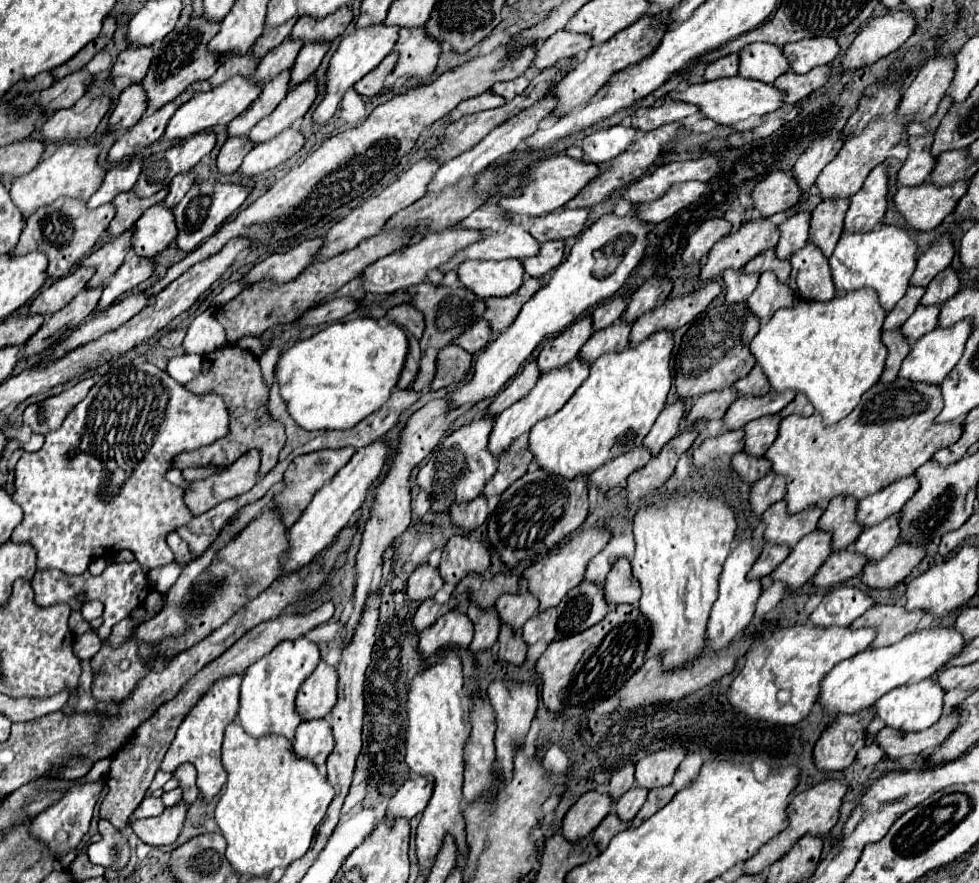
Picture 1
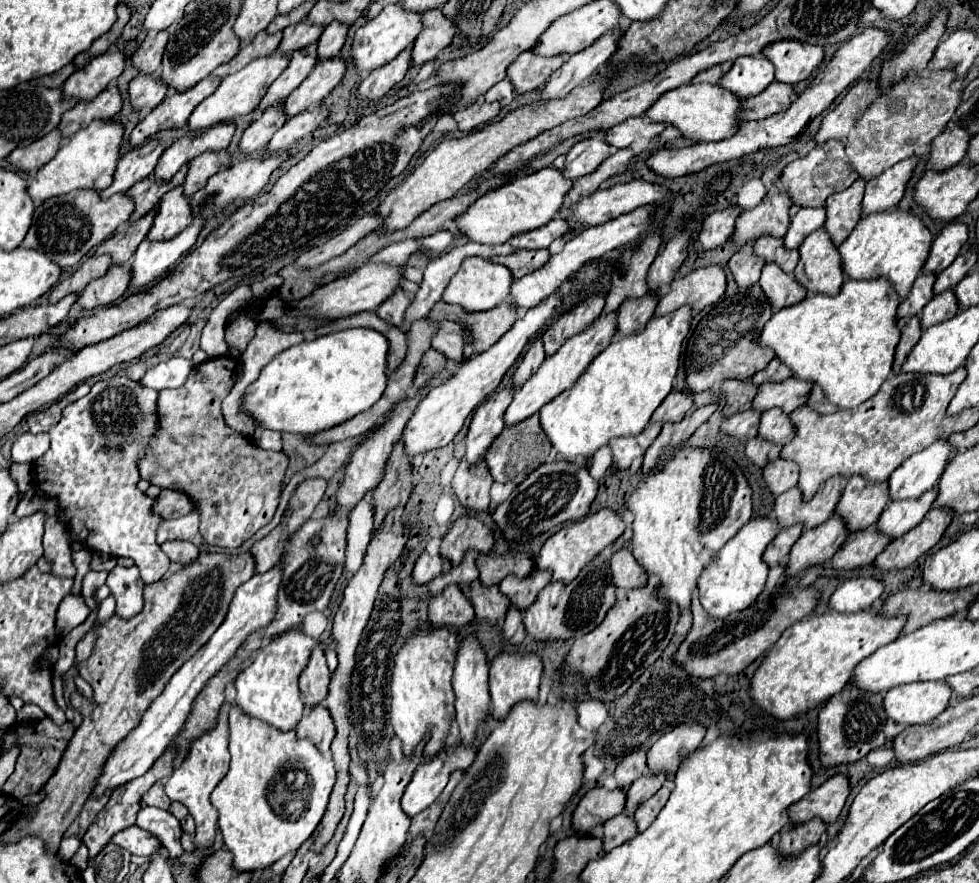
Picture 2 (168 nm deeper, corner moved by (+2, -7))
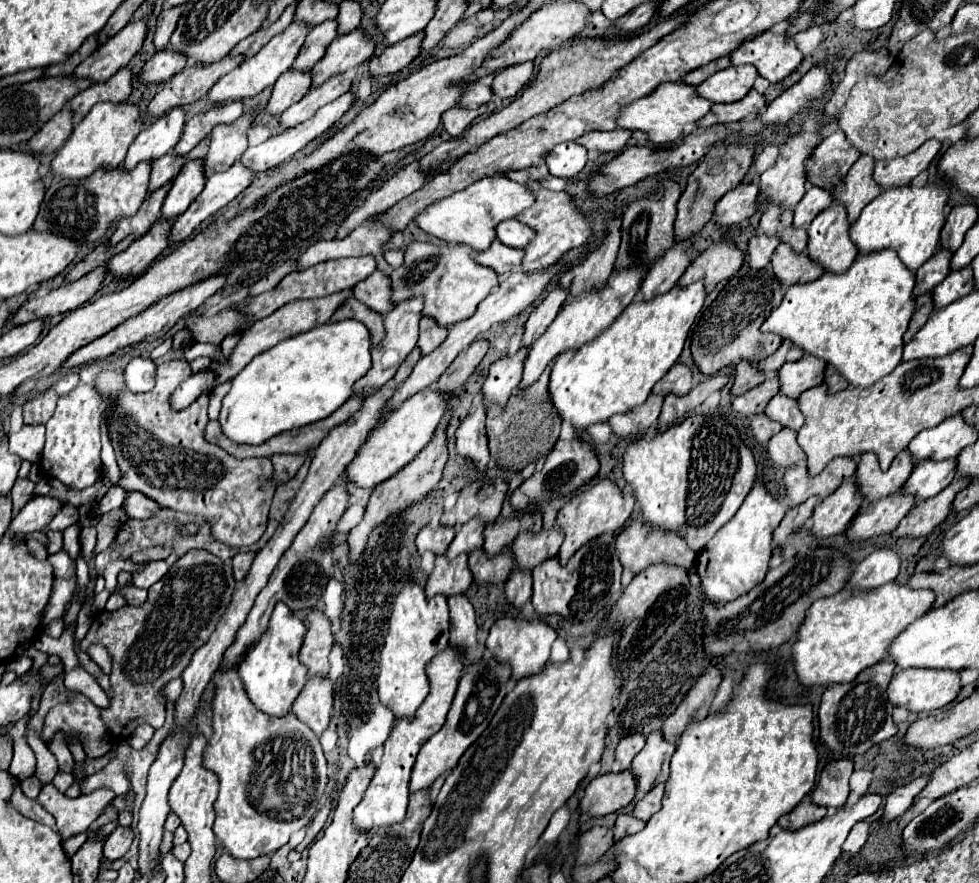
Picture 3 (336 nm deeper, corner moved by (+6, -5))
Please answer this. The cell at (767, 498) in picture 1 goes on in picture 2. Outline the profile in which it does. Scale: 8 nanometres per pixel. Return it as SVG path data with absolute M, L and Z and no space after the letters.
M779 458L763 468L763 480L765 480L771 496L777 498L779 494L797 486L799 468L797 468L797 464Z

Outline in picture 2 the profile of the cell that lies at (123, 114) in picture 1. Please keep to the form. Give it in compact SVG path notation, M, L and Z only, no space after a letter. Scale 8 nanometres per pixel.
M141 74L129 84L129 102L141 118L151 112L165 94L167 86L157 78L157 74Z

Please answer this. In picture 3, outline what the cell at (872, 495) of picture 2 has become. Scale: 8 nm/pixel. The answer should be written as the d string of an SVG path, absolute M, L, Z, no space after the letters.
M907 448L895 456L887 472L879 468L879 458L873 452L865 452L857 466L857 484L867 502L873 502L897 492L907 482L907 476L911 476L913 468L915 464L911 464L911 452L907 452Z

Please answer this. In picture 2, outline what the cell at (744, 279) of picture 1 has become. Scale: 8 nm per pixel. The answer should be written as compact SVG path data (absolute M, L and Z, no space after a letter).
M739 250L731 256L727 266L729 266L739 290L747 290L759 282L763 264L765 262L761 258L755 258L749 250Z

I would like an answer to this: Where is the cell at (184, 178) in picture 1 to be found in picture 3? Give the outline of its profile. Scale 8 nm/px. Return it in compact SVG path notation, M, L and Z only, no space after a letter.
M251 110L239 116L235 124L213 128L211 146L205 156L207 176L211 176L213 172L227 170L237 158L241 158L241 154L247 150L247 130L255 118L257 118L257 110Z

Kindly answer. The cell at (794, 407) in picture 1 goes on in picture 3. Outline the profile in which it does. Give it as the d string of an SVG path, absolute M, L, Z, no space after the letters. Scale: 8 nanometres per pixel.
M827 366L825 376L827 376L827 386L829 386L831 392L837 392L837 390L843 390L843 388L849 386L849 382L833 366Z

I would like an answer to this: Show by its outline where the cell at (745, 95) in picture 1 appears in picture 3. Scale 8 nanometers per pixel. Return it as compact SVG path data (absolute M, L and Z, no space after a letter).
M665 82L645 98L639 98L631 104L623 104L623 112L619 114L617 126L625 130L641 130L653 144L669 144L683 138L683 128L695 126L695 122L701 120L709 110L711 102L697 96L693 86L683 82Z

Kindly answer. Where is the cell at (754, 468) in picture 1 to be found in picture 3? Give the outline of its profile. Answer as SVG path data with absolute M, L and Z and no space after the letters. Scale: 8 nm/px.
M761 412L759 416L753 416L753 420L751 420L751 430L753 430L753 436L755 436L755 440L757 442L761 442L761 444L765 444L765 442L769 442L779 430L781 430L783 426L779 424L779 422L775 422L775 420L771 420L771 418L767 418L765 416L765 412Z

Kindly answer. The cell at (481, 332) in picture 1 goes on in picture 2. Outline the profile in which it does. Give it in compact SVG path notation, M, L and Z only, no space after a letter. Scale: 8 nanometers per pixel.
M441 322L441 330L433 336L433 348L445 354L449 360L463 362L463 346L467 344L467 332L459 322Z

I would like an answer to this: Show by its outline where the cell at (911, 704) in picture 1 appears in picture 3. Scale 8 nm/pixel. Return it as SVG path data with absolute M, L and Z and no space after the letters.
M907 668L891 678L887 696L895 706L903 706L911 712L931 712L953 702L959 690L959 672Z

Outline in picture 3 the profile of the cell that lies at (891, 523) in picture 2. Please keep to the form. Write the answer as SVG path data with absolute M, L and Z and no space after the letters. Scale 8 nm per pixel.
M923 460L911 472L903 490L915 494L917 500L927 500L939 494L955 478L955 460Z

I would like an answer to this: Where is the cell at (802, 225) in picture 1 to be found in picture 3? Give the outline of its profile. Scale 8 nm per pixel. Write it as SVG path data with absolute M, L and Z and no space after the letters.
M809 186L805 196L801 198L801 202L795 206L795 218L793 218L793 226L799 228L799 226L809 226L811 220L823 212L825 208L831 206L833 202L833 190L827 190L827 188L819 188L819 186Z

